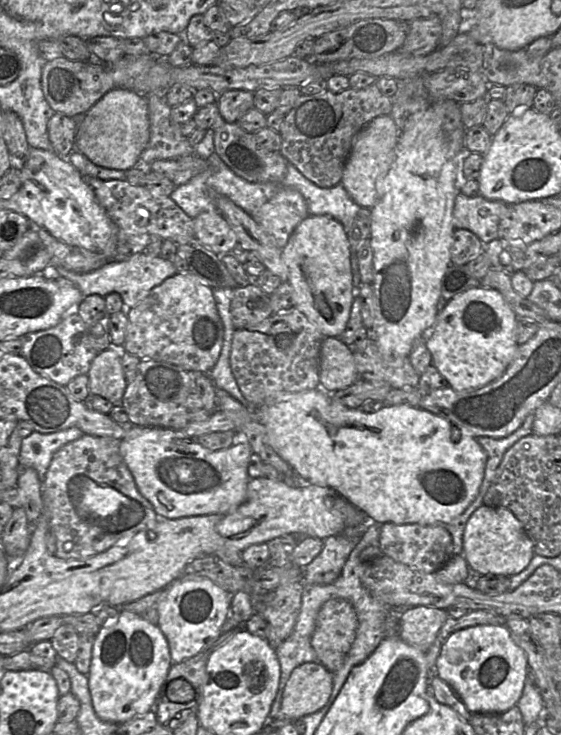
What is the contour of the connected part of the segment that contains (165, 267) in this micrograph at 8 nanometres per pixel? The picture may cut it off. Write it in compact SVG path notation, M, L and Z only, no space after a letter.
M143 253L133 254L124 261L109 261L101 268L88 273L77 273L61 267L50 267L50 265L46 268L46 272L75 283L84 297L92 294L106 297L112 292L117 292L126 309L136 306L154 287L178 273L172 262L163 259L160 255L149 256Z

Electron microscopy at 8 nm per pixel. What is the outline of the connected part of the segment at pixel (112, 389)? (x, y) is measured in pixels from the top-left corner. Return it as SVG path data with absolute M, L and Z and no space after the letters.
M108 348L96 355L89 372L90 395L99 395L120 405L128 382L120 361L120 350Z

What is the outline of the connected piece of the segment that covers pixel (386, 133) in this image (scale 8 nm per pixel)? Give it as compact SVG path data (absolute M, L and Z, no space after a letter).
M382 115L374 118L355 135L340 183L360 207L371 209L375 205L378 183L381 183L394 160L399 134L393 118Z

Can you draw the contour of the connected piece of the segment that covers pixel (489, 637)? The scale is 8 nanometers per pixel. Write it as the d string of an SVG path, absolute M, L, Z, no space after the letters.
M477 625L452 633L442 644L434 675L446 682L471 713L500 714L515 707L527 676L527 657L501 625Z

